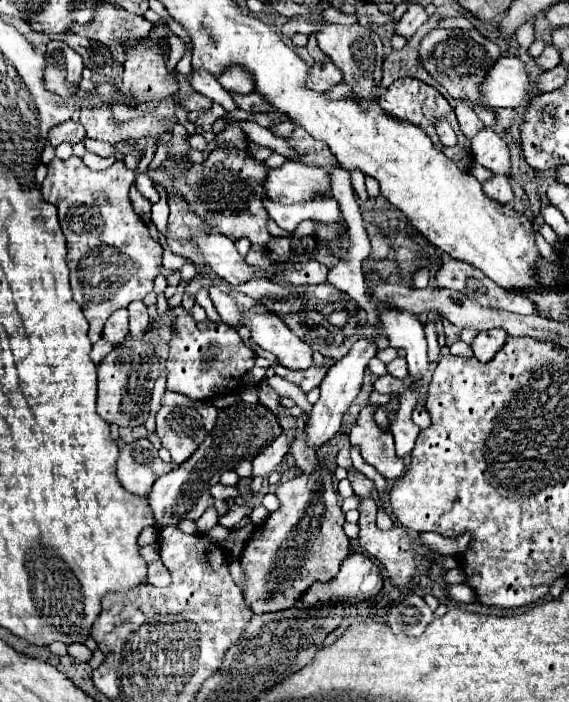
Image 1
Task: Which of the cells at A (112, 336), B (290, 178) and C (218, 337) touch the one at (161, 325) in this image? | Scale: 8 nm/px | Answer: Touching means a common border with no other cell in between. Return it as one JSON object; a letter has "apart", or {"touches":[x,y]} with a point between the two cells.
{"A":{"touches":[121,343]},"B":"apart","C":{"touches":[170,337]}}

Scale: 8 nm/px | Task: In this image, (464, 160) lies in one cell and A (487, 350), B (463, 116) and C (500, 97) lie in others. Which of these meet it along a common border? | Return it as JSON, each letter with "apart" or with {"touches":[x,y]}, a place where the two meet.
{"A":"apart","B":{"touches":[464,136]},"C":"apart"}

